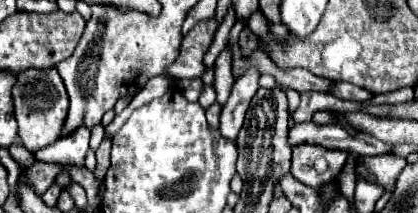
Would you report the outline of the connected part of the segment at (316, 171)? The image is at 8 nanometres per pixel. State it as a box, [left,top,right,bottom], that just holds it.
[291,145,345,187]

